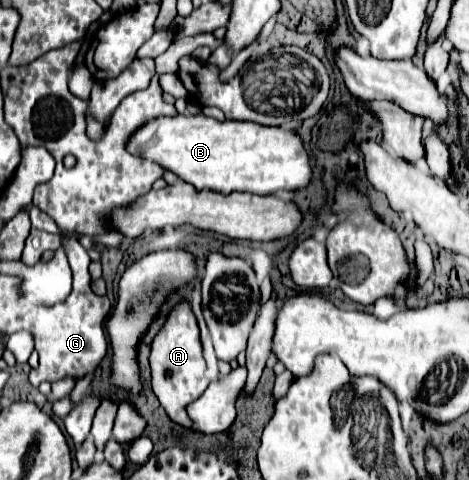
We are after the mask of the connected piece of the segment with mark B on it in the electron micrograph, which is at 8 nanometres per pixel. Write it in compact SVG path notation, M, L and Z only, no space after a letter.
M179 114L173 118L155 118L131 136L129 152L161 164L165 170L175 172L179 178L193 184L197 190L207 188L223 194L229 192L275 194L277 190L295 192L307 188L313 182L313 168L309 166L309 154L305 150L303 138L295 130L281 126L261 126L255 122L237 122L237 120L219 122L203 114L197 116Z

